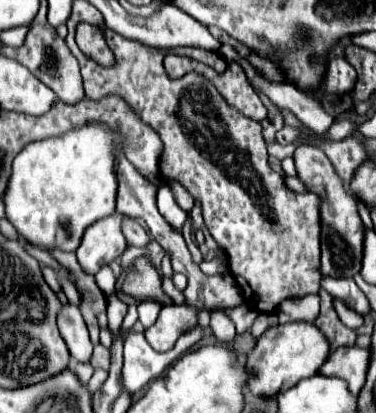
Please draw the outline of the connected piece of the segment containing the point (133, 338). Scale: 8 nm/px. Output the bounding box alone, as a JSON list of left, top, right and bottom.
[122,328,202,394]

